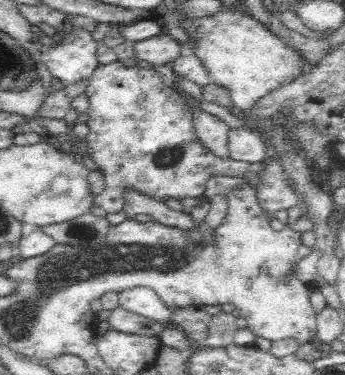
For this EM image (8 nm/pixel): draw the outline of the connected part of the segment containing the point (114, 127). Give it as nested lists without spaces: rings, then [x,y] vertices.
[[[120,61],[99,65],[94,74],[90,77],[90,84],[85,90],[85,95],[89,98],[90,106],[87,110],[88,120],[87,125],[89,126],[90,132],[85,138],[89,148],[89,164],[92,167],[99,169],[105,178],[104,190],[93,198],[93,206],[100,207],[106,213],[116,213],[124,209],[124,188],[133,188],[139,190],[146,196],[150,195],[152,198],[161,200],[162,198],[196,198],[202,194],[205,190],[206,180],[209,176],[218,176],[219,174],[225,176],[238,176],[243,177],[247,180],[252,180],[251,173],[248,171],[249,163],[244,161],[237,161],[232,159],[220,160],[216,159],[210,151],[197,139],[195,126],[193,123],[193,113],[189,108],[189,104],[186,100],[174,89],[173,85],[168,86],[162,81],[162,75],[158,74],[155,70],[144,70],[144,68],[126,68]]]

